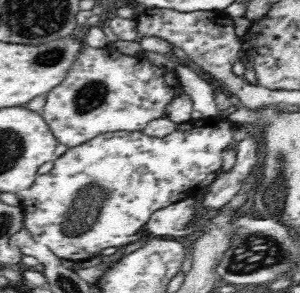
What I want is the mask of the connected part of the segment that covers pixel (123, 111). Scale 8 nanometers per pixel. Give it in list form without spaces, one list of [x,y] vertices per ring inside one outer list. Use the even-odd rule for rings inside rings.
[[[84,45],[63,81],[47,93],[47,101],[42,114],[57,141],[69,147],[75,147],[98,135],[114,131],[143,132],[152,119],[165,117],[166,107],[172,99],[179,97],[183,92],[173,70],[165,66],[157,66],[143,55],[131,56],[119,53],[115,49]]]

